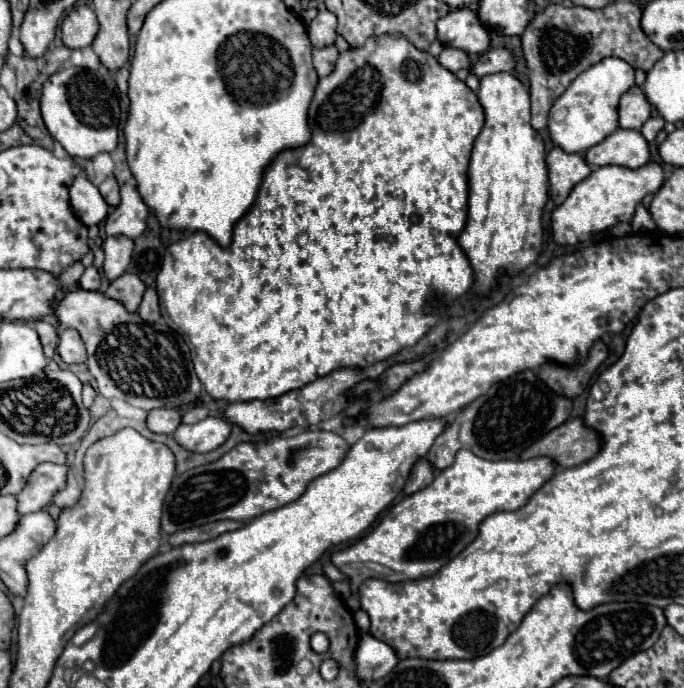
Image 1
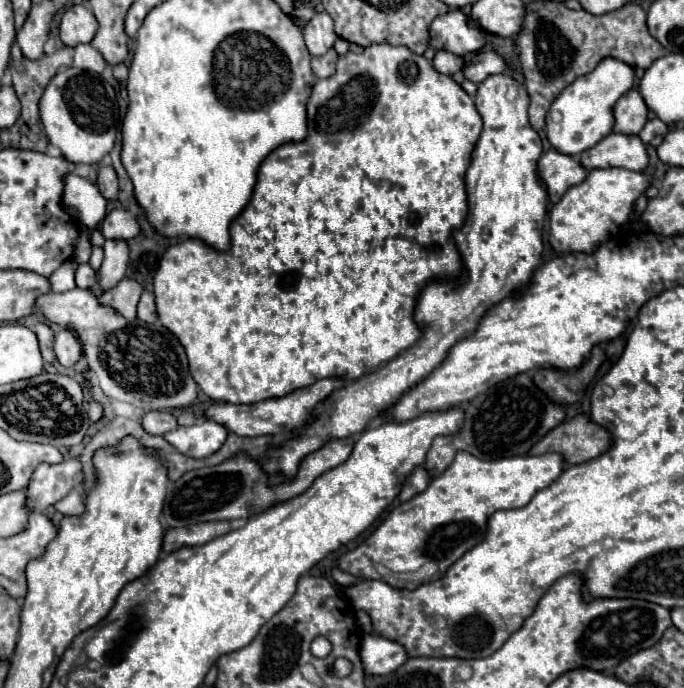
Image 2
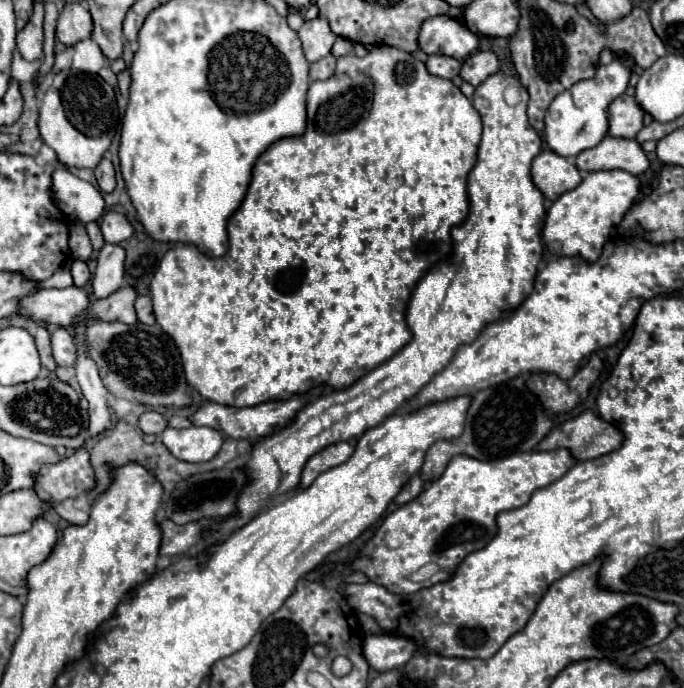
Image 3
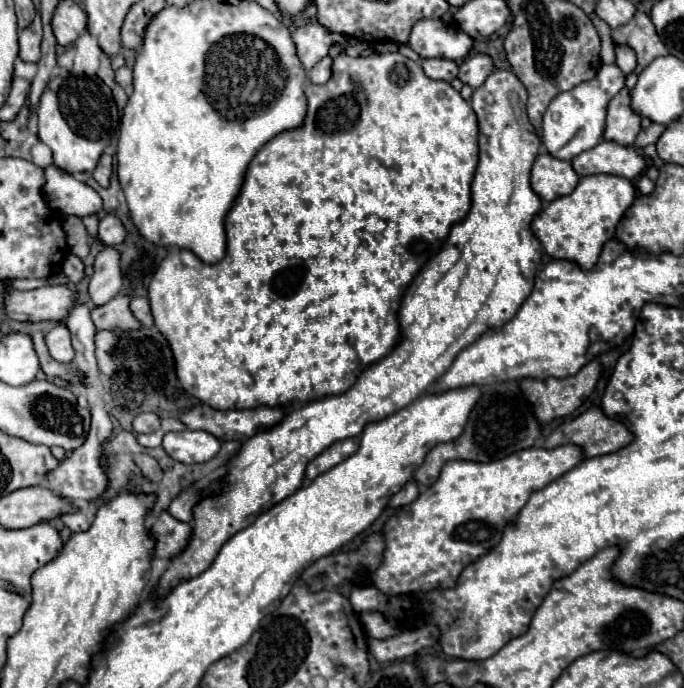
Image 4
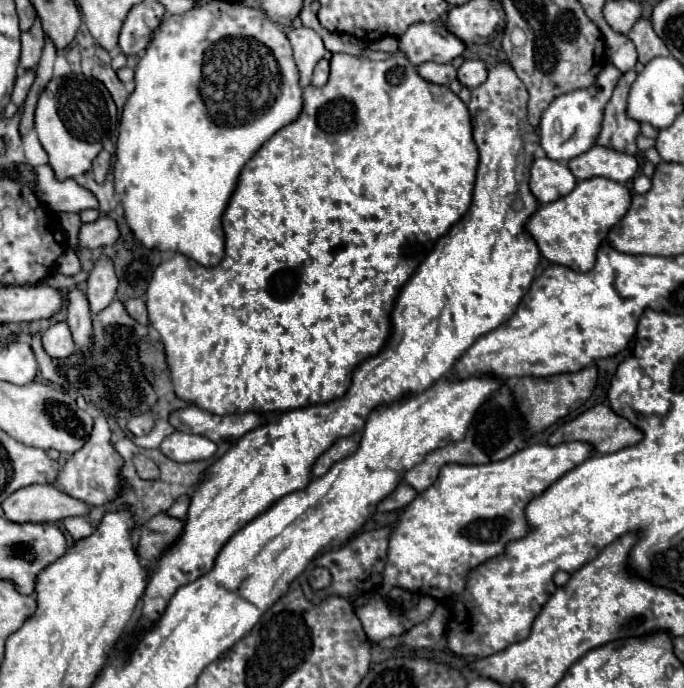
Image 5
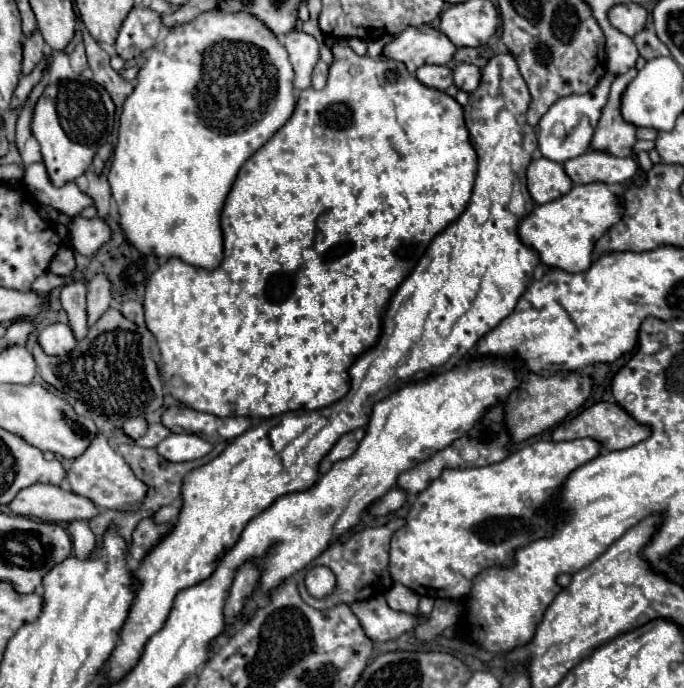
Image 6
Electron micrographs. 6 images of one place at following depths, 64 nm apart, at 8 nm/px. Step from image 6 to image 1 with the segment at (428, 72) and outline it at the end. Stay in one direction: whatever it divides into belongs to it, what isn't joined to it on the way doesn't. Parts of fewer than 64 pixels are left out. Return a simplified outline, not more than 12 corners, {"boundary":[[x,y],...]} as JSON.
{"boundary":[[444,48],[438,62],[450,72],[470,68],[470,56],[460,48]]}

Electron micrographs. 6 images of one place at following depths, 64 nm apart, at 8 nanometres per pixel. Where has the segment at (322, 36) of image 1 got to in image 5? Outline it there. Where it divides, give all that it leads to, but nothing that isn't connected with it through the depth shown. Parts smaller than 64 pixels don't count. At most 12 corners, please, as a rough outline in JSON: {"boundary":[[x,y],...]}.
{"boundary":[[294,28],[288,40],[308,86],[312,70],[324,58],[322,38],[312,28]]}

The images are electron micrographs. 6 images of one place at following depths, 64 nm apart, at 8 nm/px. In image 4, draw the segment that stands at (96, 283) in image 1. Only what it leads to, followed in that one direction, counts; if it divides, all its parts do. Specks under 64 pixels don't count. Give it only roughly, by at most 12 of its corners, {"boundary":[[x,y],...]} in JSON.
{"boundary":[[70,254],[62,264],[62,272],[72,284],[84,278],[84,264]]}

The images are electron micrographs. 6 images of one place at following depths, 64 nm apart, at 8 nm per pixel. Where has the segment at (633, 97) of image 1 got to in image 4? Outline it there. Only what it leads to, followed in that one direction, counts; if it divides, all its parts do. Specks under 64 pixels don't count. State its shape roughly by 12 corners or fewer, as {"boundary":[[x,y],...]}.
{"boundary":[[630,90],[608,104],[604,140],[634,144],[640,116],[630,106]]}

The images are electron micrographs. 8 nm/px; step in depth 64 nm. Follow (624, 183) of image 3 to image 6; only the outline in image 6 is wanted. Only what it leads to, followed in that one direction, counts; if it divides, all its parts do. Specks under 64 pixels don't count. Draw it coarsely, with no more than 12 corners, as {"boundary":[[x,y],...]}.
{"boundary":[[604,182],[538,204],[520,238],[548,266],[584,272],[624,200]]}

